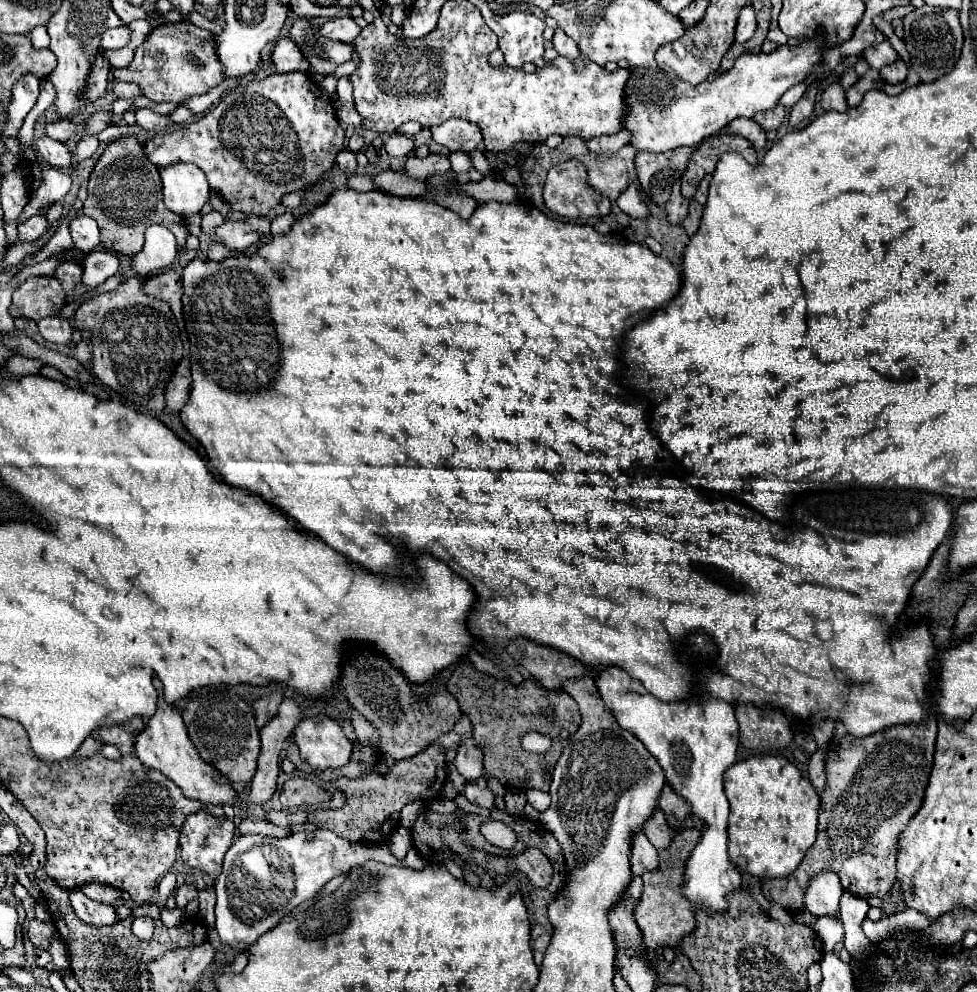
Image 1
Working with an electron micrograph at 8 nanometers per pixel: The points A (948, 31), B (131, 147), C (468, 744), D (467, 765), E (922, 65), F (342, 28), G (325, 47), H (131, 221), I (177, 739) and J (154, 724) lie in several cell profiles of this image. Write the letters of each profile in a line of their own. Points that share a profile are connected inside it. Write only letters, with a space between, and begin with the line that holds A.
A E
B H
C D
F
G
I J

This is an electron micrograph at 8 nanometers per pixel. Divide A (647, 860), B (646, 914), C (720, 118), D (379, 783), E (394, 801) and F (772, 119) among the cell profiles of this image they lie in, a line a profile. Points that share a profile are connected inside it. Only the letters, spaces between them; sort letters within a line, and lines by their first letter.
A
B
C
D E
F

